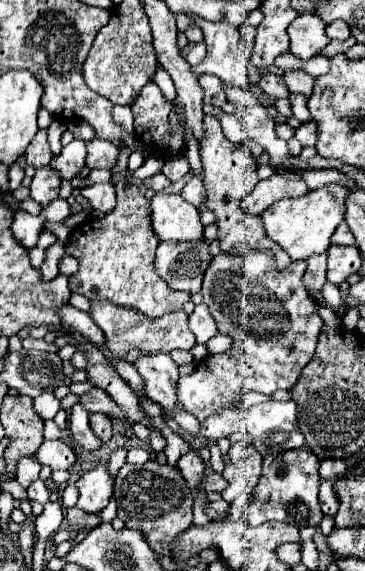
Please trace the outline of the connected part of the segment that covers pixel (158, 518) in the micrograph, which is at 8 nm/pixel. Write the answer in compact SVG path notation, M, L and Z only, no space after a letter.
M158 461L144 465L124 465L114 481L114 499L118 501L118 517L128 529L140 531L150 547L160 555L170 555L174 539L192 525L194 497L186 487L180 471Z

